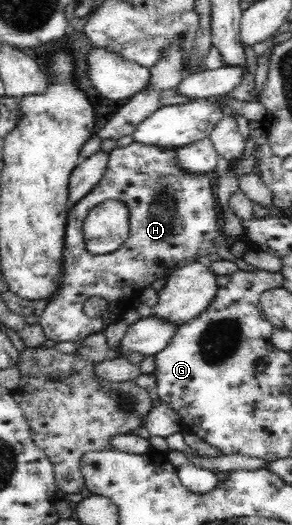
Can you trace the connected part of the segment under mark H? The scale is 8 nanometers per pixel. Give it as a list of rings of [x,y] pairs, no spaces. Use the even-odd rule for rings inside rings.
[[[130,143],[126,147],[115,148],[109,153],[108,166],[100,182],[90,194],[68,212],[68,223],[65,227],[64,260],[62,260],[61,289],[52,296],[41,315],[39,323],[47,339],[56,343],[84,339],[90,333],[98,333],[108,327],[108,324],[123,319],[124,313],[134,309],[130,301],[134,295],[138,296],[144,287],[150,286],[156,279],[166,273],[166,268],[188,259],[206,260],[209,254],[216,252],[214,241],[220,237],[224,220],[216,211],[217,201],[210,182],[216,172],[190,174],[183,171],[177,163],[177,149],[168,147],[144,146],[142,143]],[[117,200],[126,206],[129,211],[129,236],[114,253],[96,256],[88,252],[84,241],[83,225],[86,216],[93,207],[104,201]],[[90,297],[103,297],[107,301],[105,312],[94,318],[86,315],[82,307]]]

